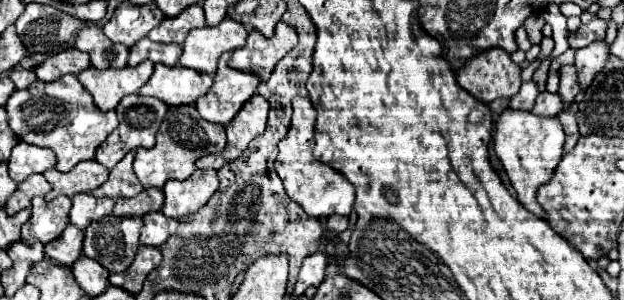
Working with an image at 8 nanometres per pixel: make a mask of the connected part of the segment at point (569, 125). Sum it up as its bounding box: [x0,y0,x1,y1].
[557,101,579,151]

